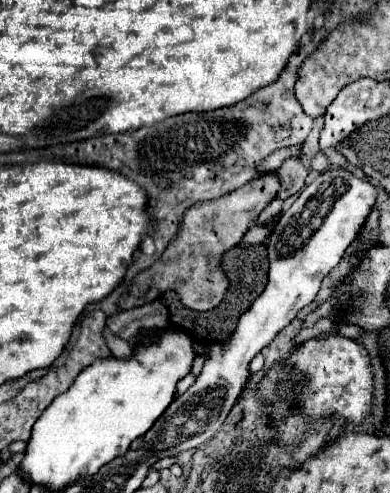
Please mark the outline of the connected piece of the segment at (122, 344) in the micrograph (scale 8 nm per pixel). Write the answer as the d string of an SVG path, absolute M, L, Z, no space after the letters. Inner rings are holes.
M107 327L103 329L105 333L103 333L103 339L107 341L107 345L109 345L109 349L111 349L111 353L115 355L115 357L129 357L131 355L131 343L127 343L125 339L119 339L119 337L115 337Z

